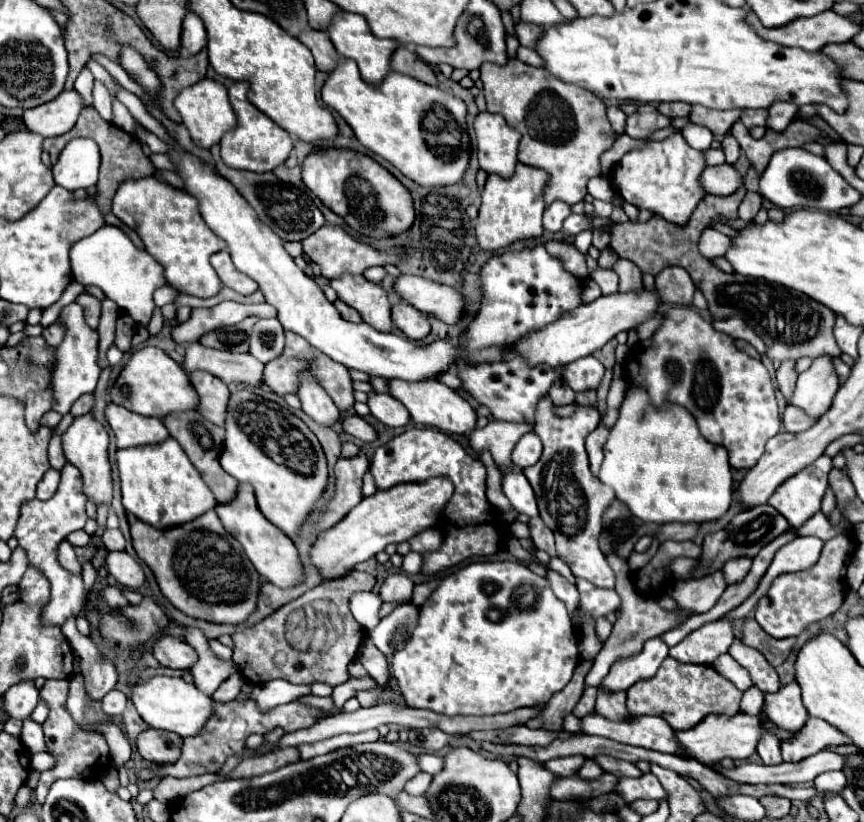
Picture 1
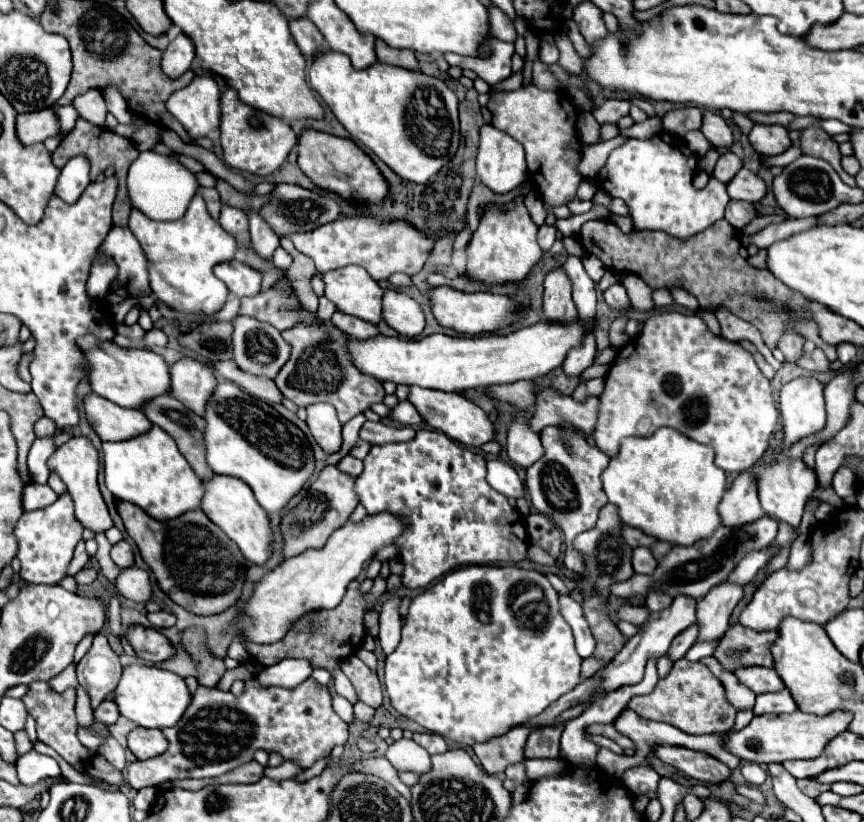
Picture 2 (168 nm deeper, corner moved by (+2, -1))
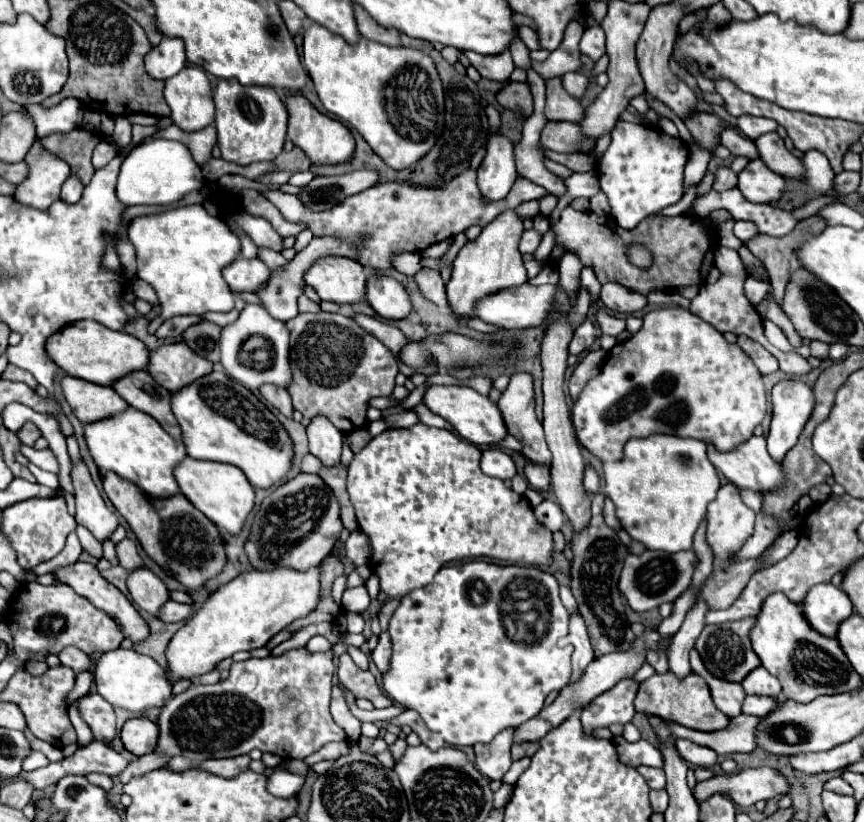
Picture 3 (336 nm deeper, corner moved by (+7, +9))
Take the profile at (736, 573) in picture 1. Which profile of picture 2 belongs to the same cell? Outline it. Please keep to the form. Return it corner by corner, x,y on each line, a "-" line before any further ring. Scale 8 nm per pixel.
724,581
712,587
712,591
708,591
708,595
704,595
704,599
698,601
696,611
696,623
700,625
698,639
710,641
722,637
724,631
728,629
730,615
742,597
744,587
740,587
740,583

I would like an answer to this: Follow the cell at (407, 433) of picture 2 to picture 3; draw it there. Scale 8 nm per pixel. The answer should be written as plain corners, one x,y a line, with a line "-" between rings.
403,409
401,413
389,413
389,415
385,415
385,419
391,427
411,427
411,425
419,423
419,417
413,409

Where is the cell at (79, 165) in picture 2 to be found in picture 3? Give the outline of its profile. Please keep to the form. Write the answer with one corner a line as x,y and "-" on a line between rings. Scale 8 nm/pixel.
69,175
69,179
67,179
65,185
63,185
61,199
67,201
67,203
77,203
77,201
81,199
81,193
83,193
81,181
79,181
75,175

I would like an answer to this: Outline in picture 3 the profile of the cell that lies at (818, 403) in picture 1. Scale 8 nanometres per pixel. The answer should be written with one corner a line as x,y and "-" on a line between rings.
779,381
771,391
773,417
767,439
767,451
775,461
783,461
785,453
797,443
807,419
813,411
813,391
801,381

